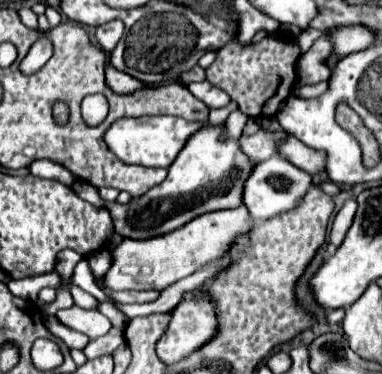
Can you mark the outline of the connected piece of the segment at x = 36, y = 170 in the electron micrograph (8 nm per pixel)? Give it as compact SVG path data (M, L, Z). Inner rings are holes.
M35 160L31 166L29 166L31 174L33 176L41 176L41 178L53 178L57 182L63 182L67 186L73 184L75 176L63 168L63 164L55 164L51 160Z

